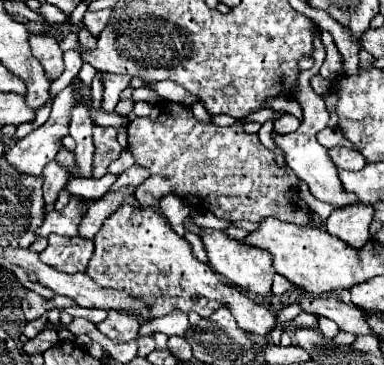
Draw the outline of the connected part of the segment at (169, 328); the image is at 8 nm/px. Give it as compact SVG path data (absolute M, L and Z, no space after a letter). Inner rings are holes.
M174 311L174 313L168 313L166 317L155 318L149 323L141 325L135 340L138 341L140 337L151 335L153 332L161 332L167 337L172 337L172 335L184 337L188 325L190 325L188 315L182 311Z

